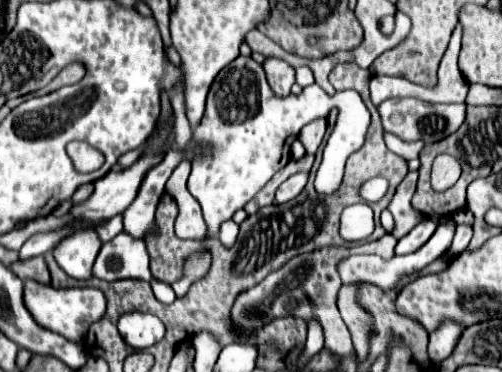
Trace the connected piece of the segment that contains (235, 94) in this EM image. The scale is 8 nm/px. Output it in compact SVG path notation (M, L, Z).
M238 56L228 68L216 76L212 90L208 92L206 112L196 126L194 136L210 142L214 154L192 164L188 178L188 192L200 202L204 222L208 226L208 238L218 236L220 224L230 220L232 214L246 206L290 160L290 144L298 132L316 118L326 118L332 108L332 98L312 84L302 94L276 98L266 82L262 64L252 58Z

